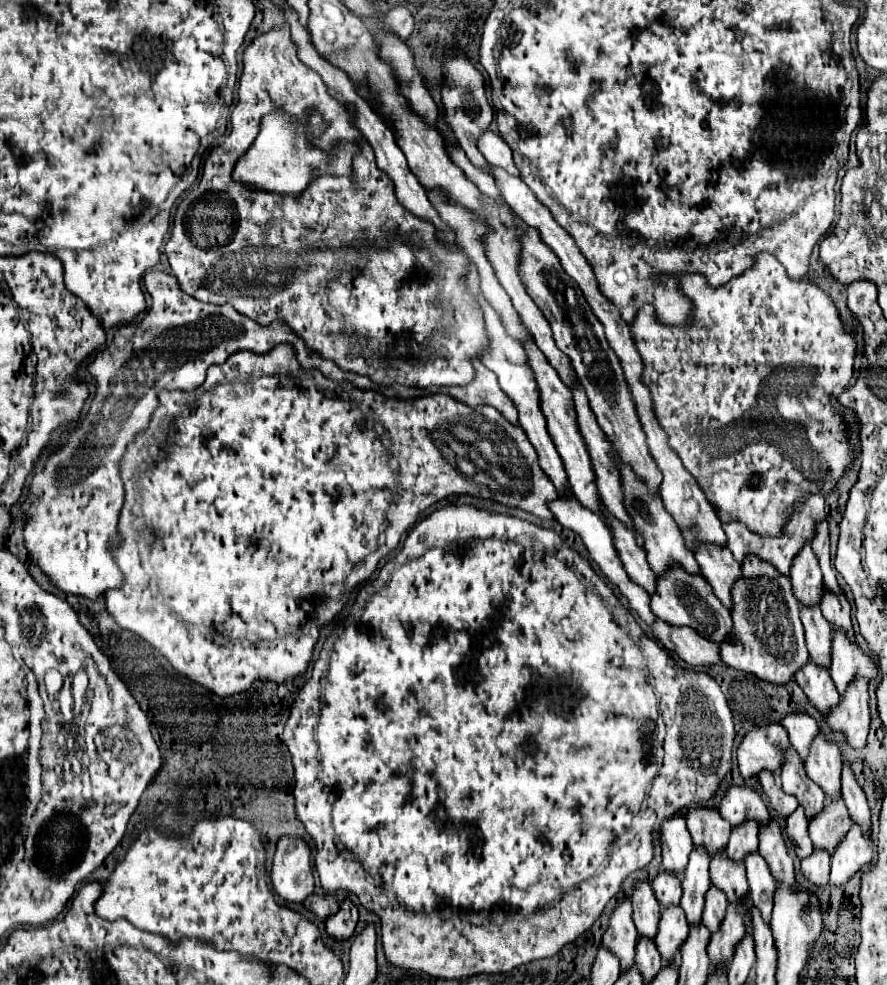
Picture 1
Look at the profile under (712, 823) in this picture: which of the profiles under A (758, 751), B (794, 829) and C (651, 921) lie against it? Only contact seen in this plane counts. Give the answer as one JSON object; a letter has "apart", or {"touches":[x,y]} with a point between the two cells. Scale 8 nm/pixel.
{"A":"apart","B":"apart","C":"apart"}

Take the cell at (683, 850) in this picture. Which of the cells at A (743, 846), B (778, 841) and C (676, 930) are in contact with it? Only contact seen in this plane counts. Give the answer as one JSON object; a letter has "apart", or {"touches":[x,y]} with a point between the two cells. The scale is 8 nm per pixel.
{"A":"apart","B":"apart","C":"apart"}

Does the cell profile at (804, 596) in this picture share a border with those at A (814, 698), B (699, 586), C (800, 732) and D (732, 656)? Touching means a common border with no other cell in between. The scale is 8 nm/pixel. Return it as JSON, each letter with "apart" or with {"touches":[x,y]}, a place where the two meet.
{"A":"apart","B":"apart","C":"apart","D":{"touches":[793,595]}}

